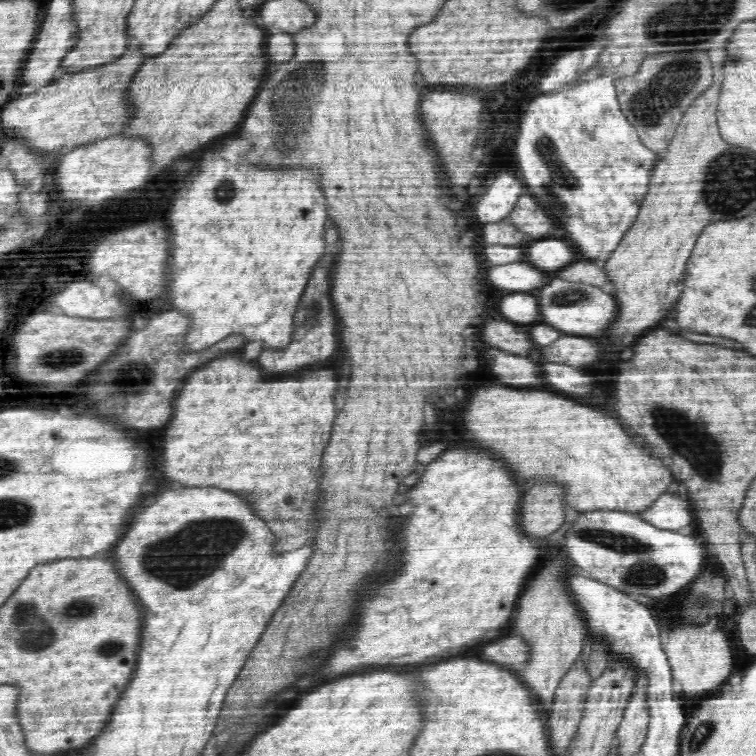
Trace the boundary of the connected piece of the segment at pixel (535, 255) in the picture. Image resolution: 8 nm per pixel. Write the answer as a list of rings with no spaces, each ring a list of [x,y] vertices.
[[[560,238],[540,240],[526,248],[526,260],[530,265],[544,270],[559,270],[572,262],[581,260],[576,250]]]

